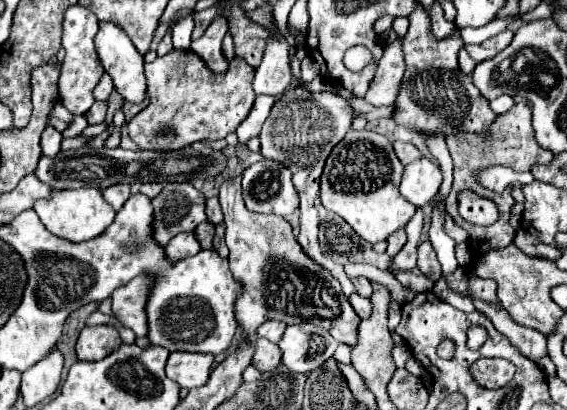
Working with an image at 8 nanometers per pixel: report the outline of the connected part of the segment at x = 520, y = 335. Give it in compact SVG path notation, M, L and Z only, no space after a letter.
M473 301L473 303L479 311L489 315L495 329L503 333L525 357L529 357L531 361L539 361L541 357L547 355L547 345L545 345L547 339L543 333L517 325L513 319L509 319L507 311L497 311L495 307L489 307L487 303L479 303L479 301Z

